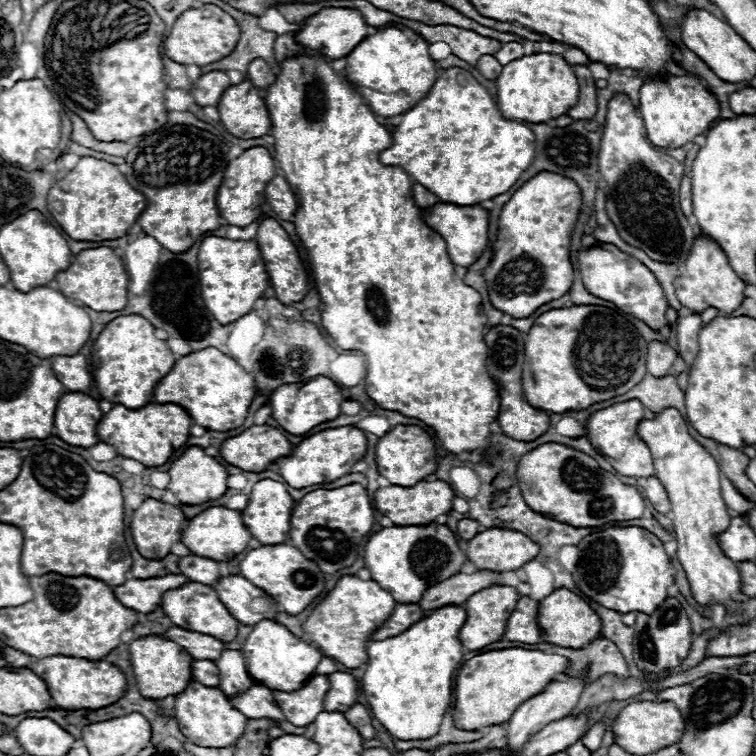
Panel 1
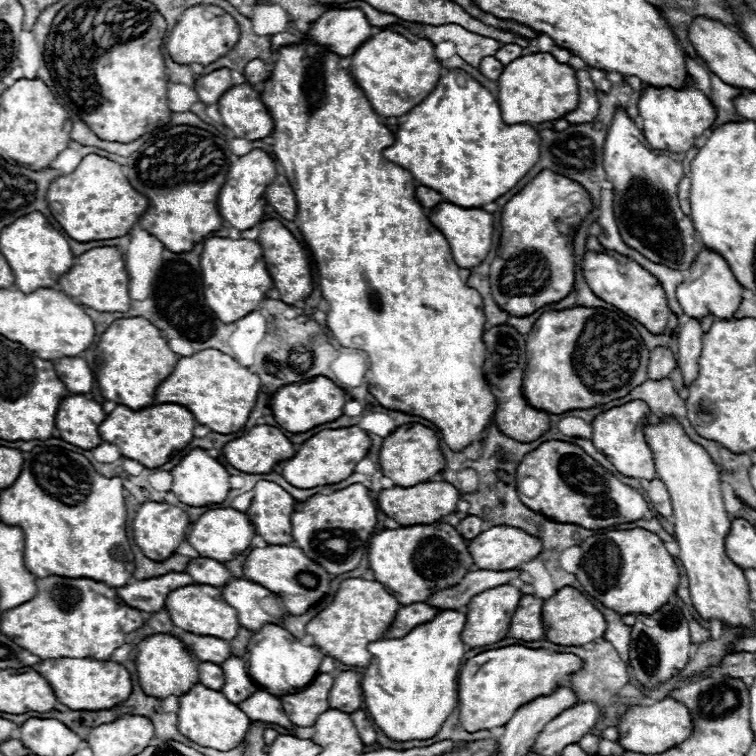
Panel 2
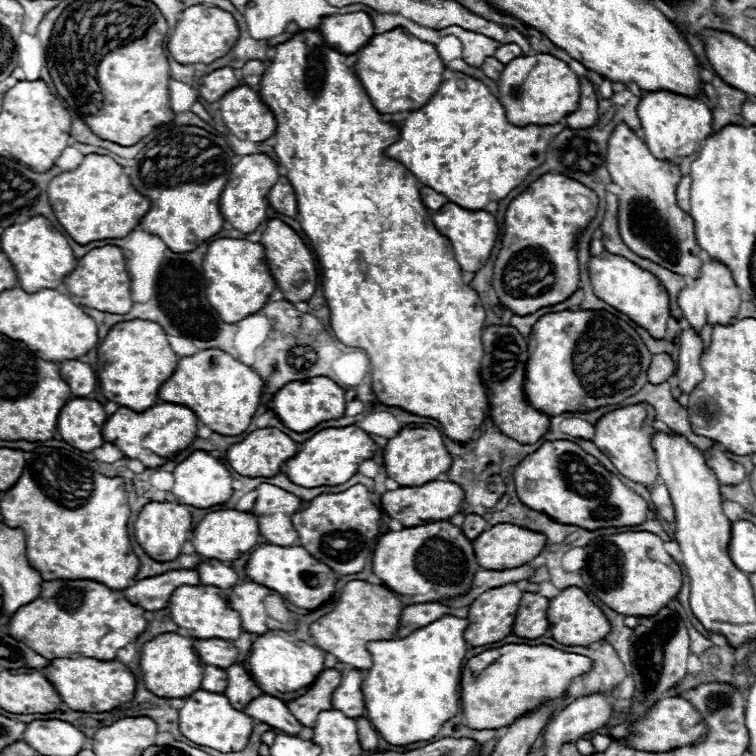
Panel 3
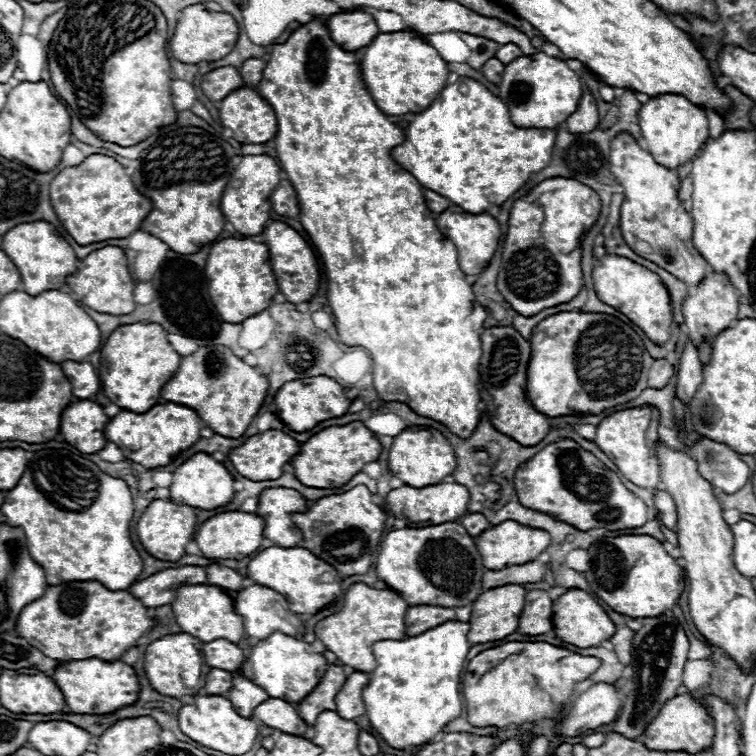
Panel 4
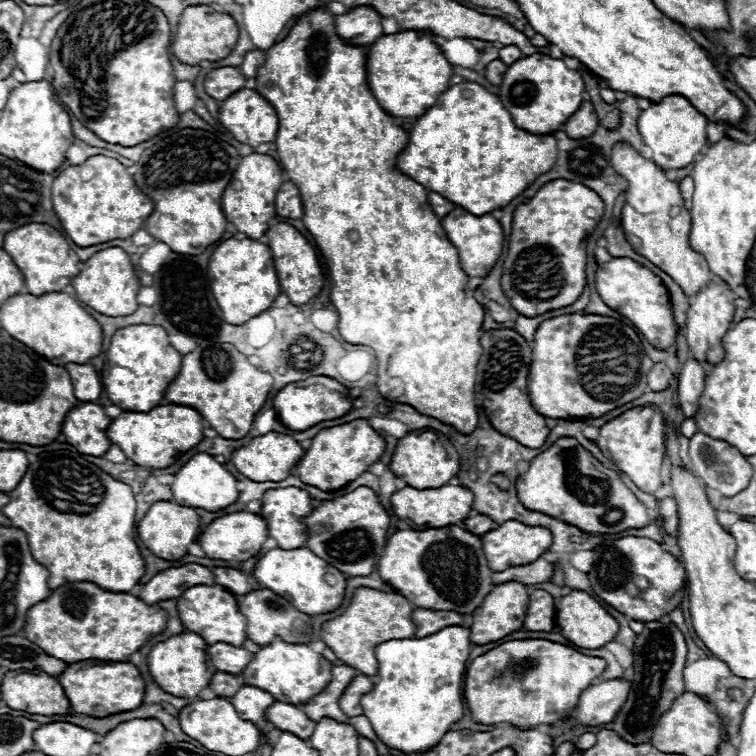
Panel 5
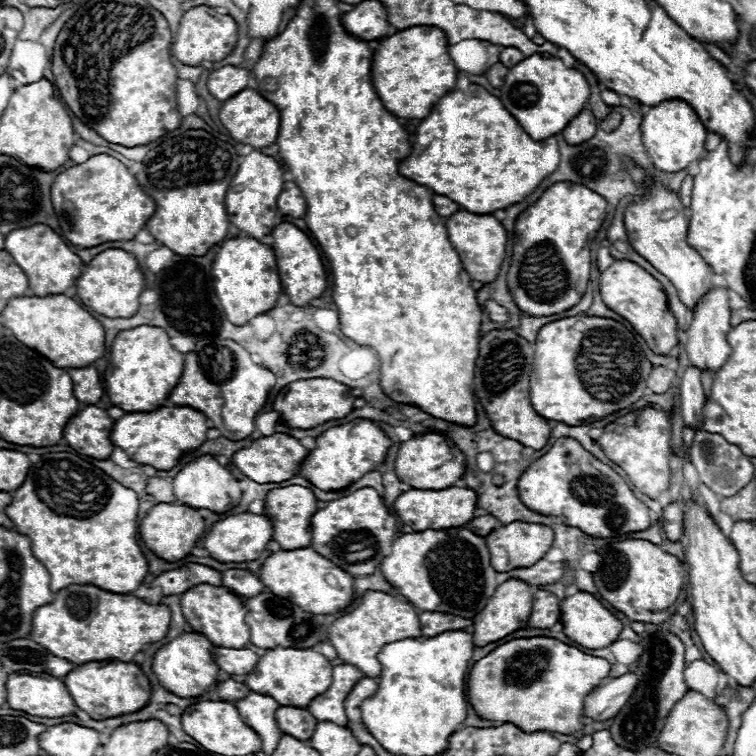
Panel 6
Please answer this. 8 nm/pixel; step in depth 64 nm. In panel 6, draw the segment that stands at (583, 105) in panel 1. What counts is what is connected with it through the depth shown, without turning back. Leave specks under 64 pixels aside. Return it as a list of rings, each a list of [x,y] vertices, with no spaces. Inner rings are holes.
[[[586,108],[578,116],[574,116],[562,130],[562,136],[566,138],[568,144],[580,144],[584,140],[590,140],[594,134],[596,134],[596,118]]]

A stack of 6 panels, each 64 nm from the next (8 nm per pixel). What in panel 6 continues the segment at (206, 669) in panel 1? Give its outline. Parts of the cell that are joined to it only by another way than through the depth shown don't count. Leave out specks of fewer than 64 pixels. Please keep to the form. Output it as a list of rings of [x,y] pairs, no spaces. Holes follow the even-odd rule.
[[[224,678],[224,680],[218,680],[216,682],[216,692],[222,700],[240,700],[242,696],[246,696],[250,692],[250,688],[244,684],[244,682],[236,682],[232,678]]]

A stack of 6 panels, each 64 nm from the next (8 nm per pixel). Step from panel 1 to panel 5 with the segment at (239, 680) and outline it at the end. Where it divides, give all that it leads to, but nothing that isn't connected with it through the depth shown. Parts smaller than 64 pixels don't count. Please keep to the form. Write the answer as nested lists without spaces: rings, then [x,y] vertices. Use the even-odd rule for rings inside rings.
[[[242,684],[230,700],[232,704],[236,704],[236,712],[240,712],[244,720],[252,720],[264,734],[270,734],[274,730],[270,722],[264,722],[264,710],[274,702],[274,698],[268,692]]]

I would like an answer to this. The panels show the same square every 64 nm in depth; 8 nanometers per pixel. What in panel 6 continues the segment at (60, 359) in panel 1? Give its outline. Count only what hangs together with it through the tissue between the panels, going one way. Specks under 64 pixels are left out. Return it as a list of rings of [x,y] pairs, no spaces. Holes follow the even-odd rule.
[[[94,366],[68,368],[68,374],[72,376],[74,396],[76,396],[82,404],[96,404],[96,402],[102,398],[104,386],[102,386],[100,376],[98,376],[98,372],[96,372]]]

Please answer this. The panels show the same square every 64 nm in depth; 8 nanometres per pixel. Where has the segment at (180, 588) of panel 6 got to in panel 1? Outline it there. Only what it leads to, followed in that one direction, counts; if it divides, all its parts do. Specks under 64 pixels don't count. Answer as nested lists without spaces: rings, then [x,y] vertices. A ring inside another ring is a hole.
[[[168,574],[168,576],[160,576],[160,578],[146,578],[146,580],[130,578],[124,584],[114,586],[112,592],[122,606],[132,608],[136,612],[152,612],[160,606],[162,594],[166,590],[178,588],[184,582],[188,582],[188,578],[182,574],[180,576]]]

